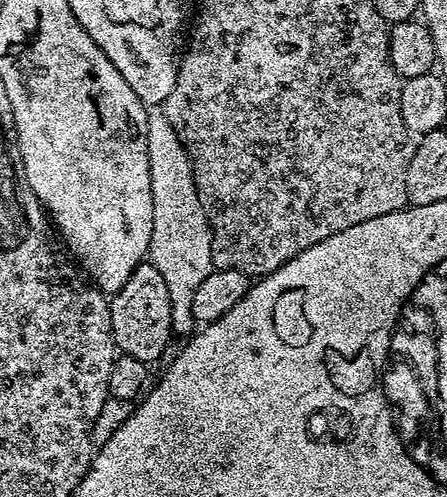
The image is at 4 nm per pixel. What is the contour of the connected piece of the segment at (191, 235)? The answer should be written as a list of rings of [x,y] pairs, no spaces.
[[[162,112],[152,113],[147,119],[147,155],[153,192],[153,236],[149,261],[157,272],[161,272],[161,280],[165,280],[165,288],[169,292],[172,331],[176,335],[187,336],[197,326],[191,317],[193,296],[201,280],[205,280],[213,269],[211,229],[201,208],[201,200],[197,200],[191,161],[187,159],[177,132],[173,132],[173,124],[169,124]]]

